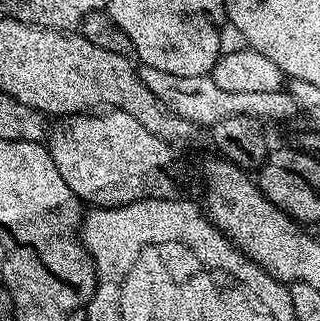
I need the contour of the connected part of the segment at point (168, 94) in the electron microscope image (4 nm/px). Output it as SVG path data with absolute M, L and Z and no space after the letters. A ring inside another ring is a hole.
M142 68L141 81L157 96L175 115L192 121L194 126L211 127L219 123L219 119L227 119L231 115L251 115L261 118L262 122L283 121L287 117L298 114L297 101L284 88L275 91L225 91L215 83L212 76L184 77L183 75L167 75L167 71L155 71Z

